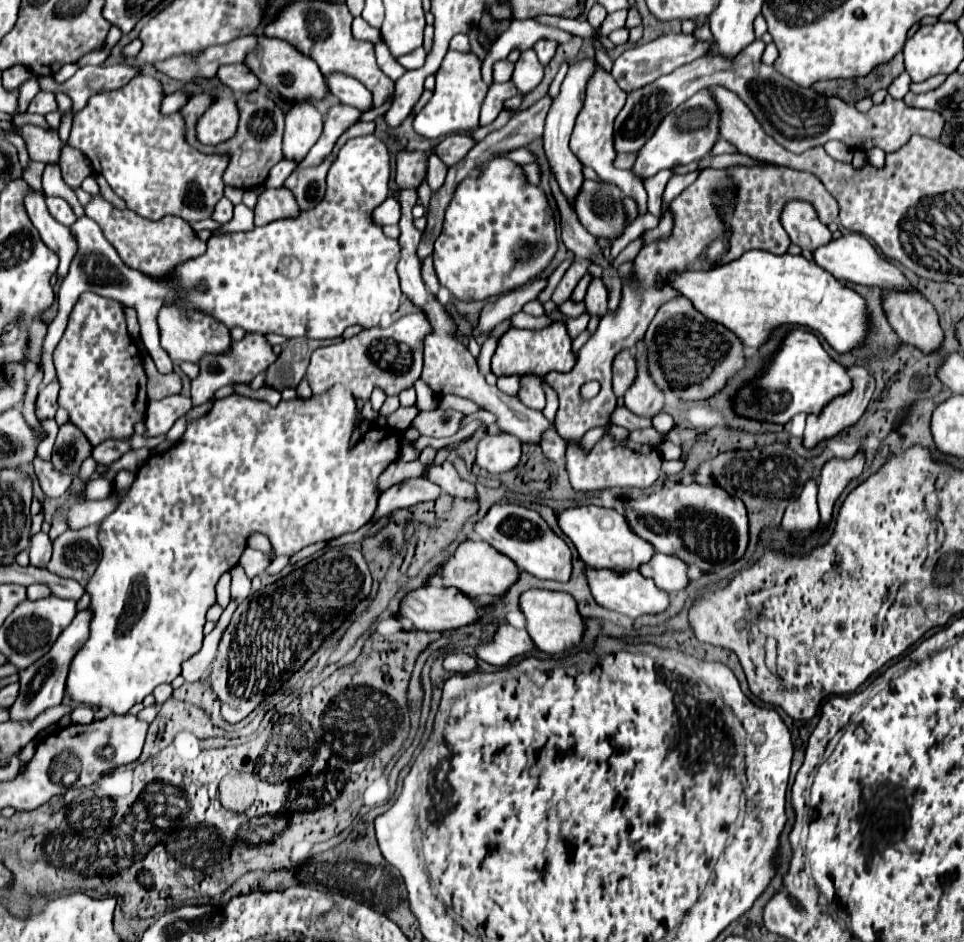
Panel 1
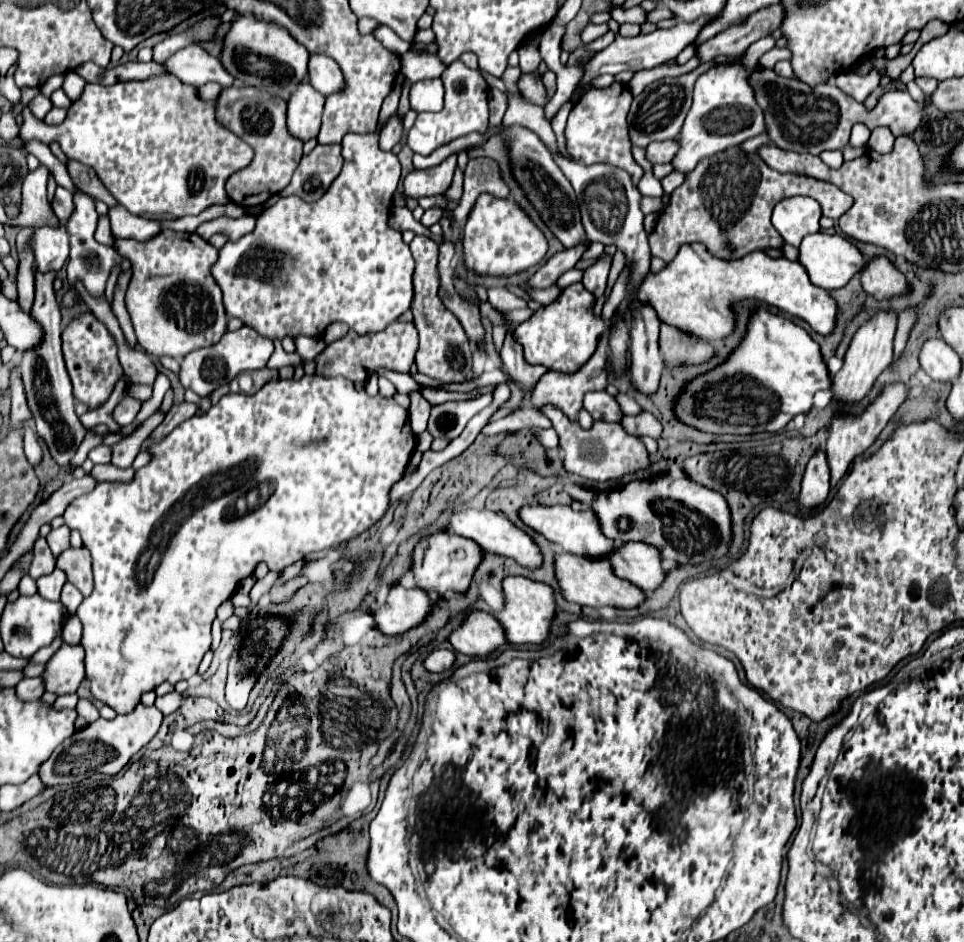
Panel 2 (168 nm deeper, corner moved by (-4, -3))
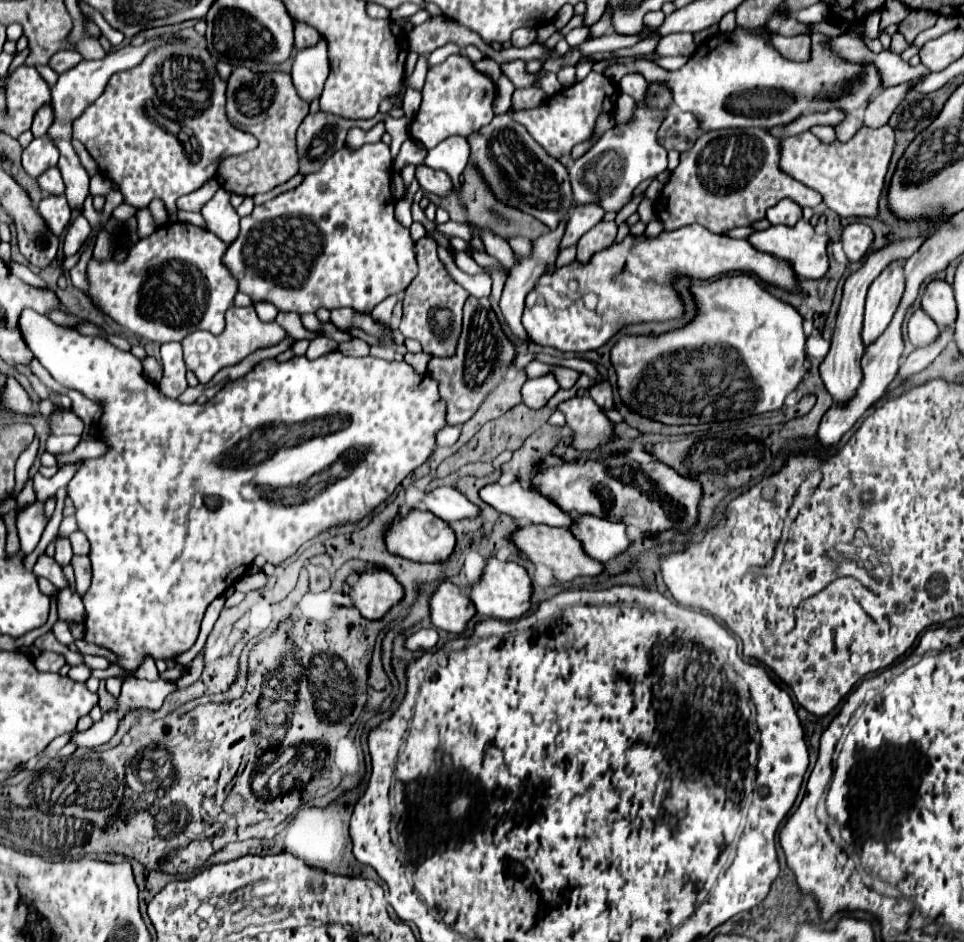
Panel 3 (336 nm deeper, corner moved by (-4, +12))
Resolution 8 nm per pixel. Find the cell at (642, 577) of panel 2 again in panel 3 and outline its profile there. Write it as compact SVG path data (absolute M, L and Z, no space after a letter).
M591 514L575 516L569 530L583 544L583 552L599 562L611 560L631 544L621 522L611 522Z

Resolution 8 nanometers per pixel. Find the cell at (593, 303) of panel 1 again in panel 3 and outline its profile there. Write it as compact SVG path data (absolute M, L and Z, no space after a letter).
M601 220L599 224L595 224L595 228L591 228L589 232L585 232L585 236L579 238L577 260L587 262L595 252L611 246L615 242L615 234L617 234L617 224L615 222Z

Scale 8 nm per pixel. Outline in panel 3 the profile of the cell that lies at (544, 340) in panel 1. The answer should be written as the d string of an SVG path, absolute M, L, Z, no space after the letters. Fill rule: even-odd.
M693 224L673 232L661 232L657 238L627 234L623 242L595 252L587 264L575 260L551 274L543 274L525 298L523 328L537 344L551 346L561 352L583 354L601 348L623 324L681 318L683 304L671 286L675 276L685 274L697 280L707 280L731 270L755 272L765 282L777 284L785 290L799 290L791 264L783 264L783 260L757 252L747 240L733 240ZM571 280L577 282L577 290L569 288ZM545 288L567 298L567 308L559 310L549 304L543 296ZM589 292L599 298L595 310L587 310L583 304L583 296Z

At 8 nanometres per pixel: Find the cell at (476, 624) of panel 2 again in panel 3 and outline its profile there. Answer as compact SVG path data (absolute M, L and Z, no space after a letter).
M449 580L441 582L435 588L429 600L429 608L433 626L453 634L461 634L475 614L475 606L471 604L471 600L465 594L461 594L459 588Z

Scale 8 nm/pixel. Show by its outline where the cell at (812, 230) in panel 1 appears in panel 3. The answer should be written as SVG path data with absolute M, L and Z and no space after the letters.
M781 200L773 208L767 210L767 220L771 224L785 224L785 226L795 226L797 220L801 220L801 208L791 202L791 200Z

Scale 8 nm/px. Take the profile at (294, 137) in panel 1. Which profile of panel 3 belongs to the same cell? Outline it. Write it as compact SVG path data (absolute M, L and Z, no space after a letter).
M321 38L319 44L303 48L293 58L293 84L299 96L307 102L317 98L323 90L323 84L329 76L327 60L327 40Z

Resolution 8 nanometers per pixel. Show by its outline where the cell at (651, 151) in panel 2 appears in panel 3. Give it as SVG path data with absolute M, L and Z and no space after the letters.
M677 108L669 112L669 116L659 128L659 142L667 150L685 152L687 148L691 148L691 144L695 144L699 136L701 136L701 128L695 116L691 116L689 112L681 112Z

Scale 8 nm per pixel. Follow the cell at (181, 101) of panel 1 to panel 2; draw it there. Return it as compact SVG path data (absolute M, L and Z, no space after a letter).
M207 83L203 87L199 87L199 99L207 99L207 101L215 101L221 93L221 85L217 83Z

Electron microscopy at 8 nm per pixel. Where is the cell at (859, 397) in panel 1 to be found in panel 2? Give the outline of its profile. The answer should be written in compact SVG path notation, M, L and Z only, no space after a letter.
M893 311L889 313L879 313L873 319L869 319L865 325L861 325L861 329L855 333L843 367L841 371L835 375L833 379L833 397L839 405L845 403L859 403L867 397L867 393L873 389L873 383L877 381L877 377L893 363L893 335L895 335L895 315Z

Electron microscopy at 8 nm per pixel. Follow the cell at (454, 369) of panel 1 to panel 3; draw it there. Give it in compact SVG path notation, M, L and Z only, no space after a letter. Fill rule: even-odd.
M433 238L419 240L415 250L419 272L415 280L407 286L407 292L403 296L403 320L399 330L403 336L419 340L423 352L429 352L433 356L451 356L455 352L457 338L461 334L461 310L465 300L469 298L469 292L449 276L447 268L437 258L437 242ZM439 308L451 310L451 322L431 322L433 312Z

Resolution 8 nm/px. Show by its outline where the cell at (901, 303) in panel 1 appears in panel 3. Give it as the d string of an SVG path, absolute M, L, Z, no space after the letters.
M859 222L845 226L841 232L843 250L851 262L857 262L867 254L871 240L873 240L871 228L865 224L859 224Z

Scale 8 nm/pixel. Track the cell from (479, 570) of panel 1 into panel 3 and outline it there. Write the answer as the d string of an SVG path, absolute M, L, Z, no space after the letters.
M411 508L405 516L399 516L393 524L385 530L385 546L391 554L413 560L413 562L443 562L451 556L455 548L455 534L447 522L439 520L427 510Z

